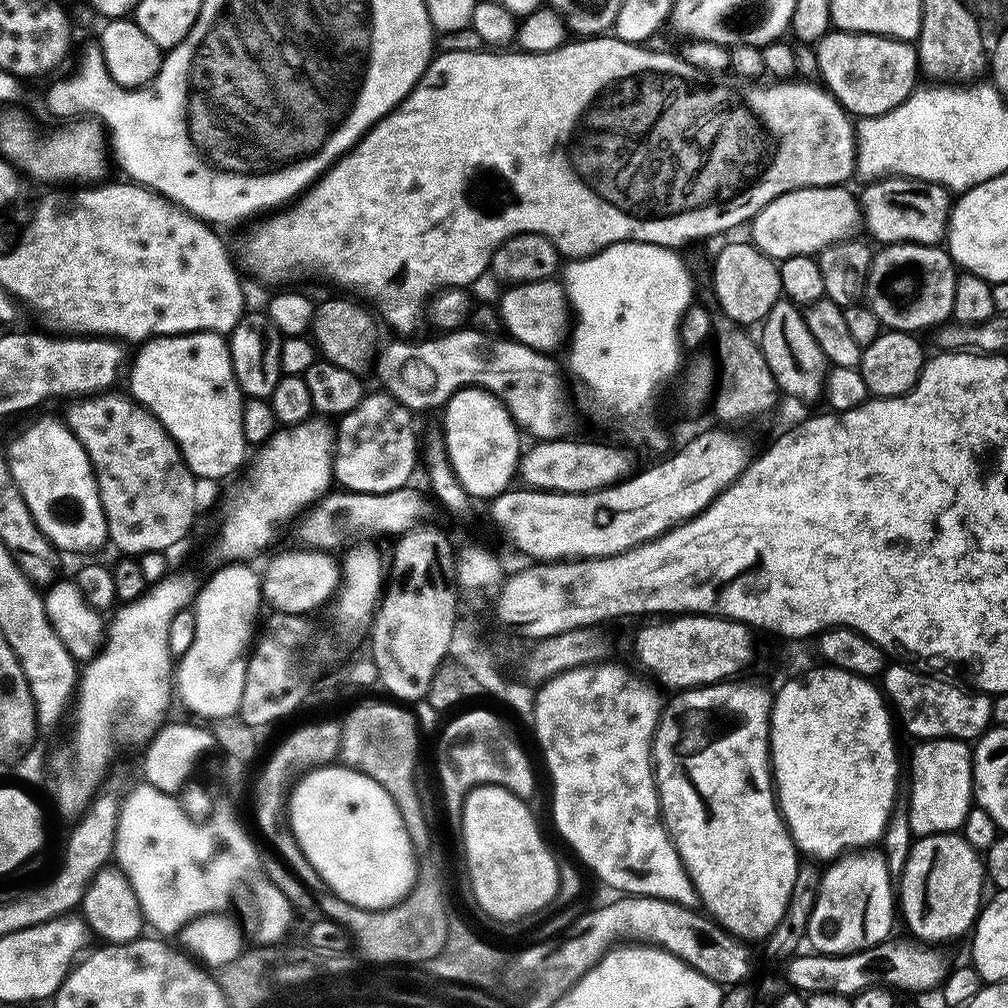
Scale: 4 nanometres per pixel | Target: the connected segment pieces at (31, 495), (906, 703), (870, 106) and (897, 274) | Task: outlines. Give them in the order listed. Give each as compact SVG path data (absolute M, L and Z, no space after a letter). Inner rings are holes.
M44 416L41 420L34 421L21 436L16 436L9 442L6 459L13 482L20 488L34 522L57 549L84 552L87 548L96 548L108 540L108 523L102 510L92 463L88 461L86 450L63 419L55 420L52 416Z
M889 663L882 673L882 691L890 701L895 715L904 723L912 736L925 740L963 740L975 742L988 731L992 724L993 697L987 692L967 692L948 680L931 680L919 676L904 664Z
M829 30L820 37L815 48L816 64L820 67L819 79L853 117L886 114L907 100L917 87L917 49L911 43L865 32Z
M886 244L873 255L868 266L868 281L864 283L866 303L885 329L893 332L920 334L923 328L932 328L946 321L952 315L954 306L954 286L958 275L957 265L943 247L934 244Z

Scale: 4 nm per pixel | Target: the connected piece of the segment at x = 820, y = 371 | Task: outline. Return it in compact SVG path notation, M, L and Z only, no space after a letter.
M782 298L772 307L758 331L760 350L779 391L785 397L793 396L796 400L812 400L816 395L819 397L825 381L826 357L808 329L805 313L792 301Z

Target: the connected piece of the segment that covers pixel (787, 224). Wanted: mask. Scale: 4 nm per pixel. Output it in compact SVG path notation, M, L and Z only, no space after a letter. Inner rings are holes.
M847 187L799 188L774 198L765 208L753 216L751 243L759 252L765 252L779 262L791 256L810 256L819 253L828 244L834 244L853 235L852 227L861 221L858 200L847 192Z

